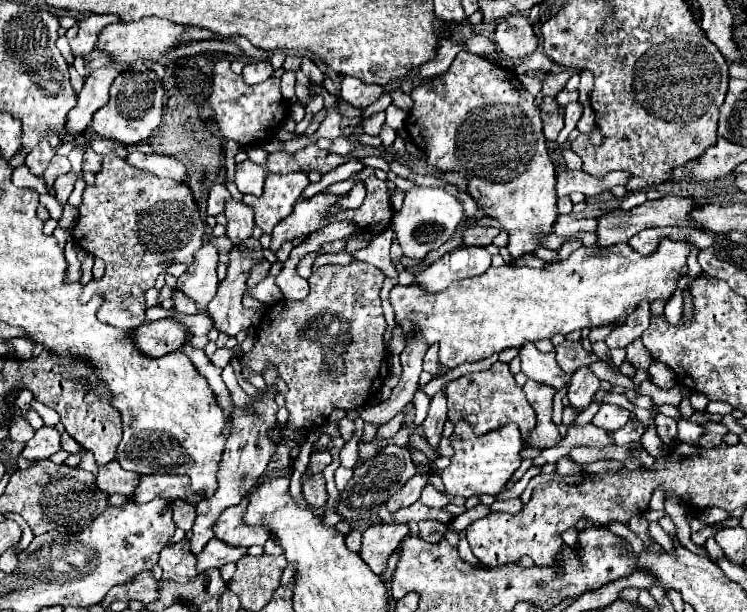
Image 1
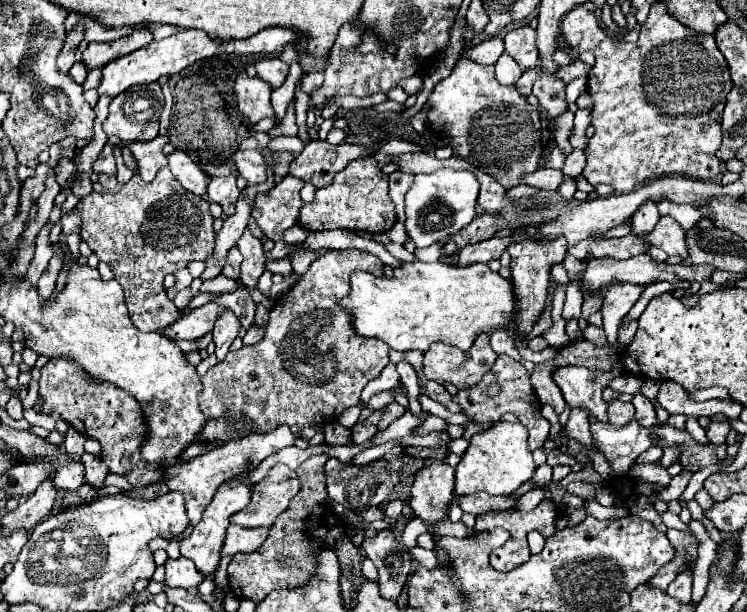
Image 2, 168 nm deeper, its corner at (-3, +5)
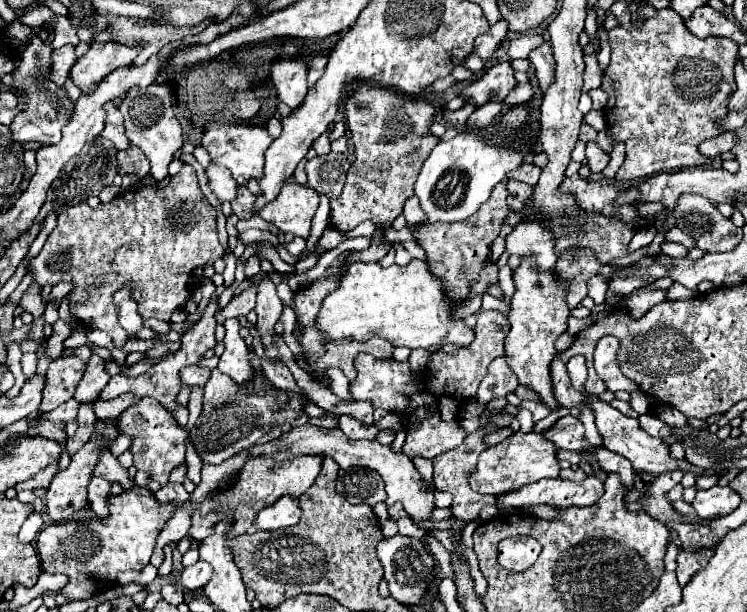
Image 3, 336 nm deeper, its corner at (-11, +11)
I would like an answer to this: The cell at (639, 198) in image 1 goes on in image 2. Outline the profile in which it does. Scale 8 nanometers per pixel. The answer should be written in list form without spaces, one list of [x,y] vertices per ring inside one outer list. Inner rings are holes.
[[[647,202],[647,206],[641,206],[641,210],[633,214],[633,234],[643,238],[649,232],[653,232],[657,222],[659,222],[657,206],[651,206],[651,202]]]

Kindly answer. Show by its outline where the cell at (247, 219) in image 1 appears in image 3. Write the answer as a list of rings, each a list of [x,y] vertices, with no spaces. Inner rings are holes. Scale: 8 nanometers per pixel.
[[[265,274],[259,284],[259,294],[257,294],[257,306],[255,306],[255,312],[257,312],[257,330],[261,334],[261,340],[263,340],[263,346],[267,348],[267,358],[269,360],[279,360],[279,354],[277,350],[273,350],[273,344],[271,344],[271,336],[273,336],[273,326],[275,322],[279,320],[281,316],[281,310],[283,310],[283,302],[281,298],[277,296],[275,292],[275,284],[271,280],[269,274]]]

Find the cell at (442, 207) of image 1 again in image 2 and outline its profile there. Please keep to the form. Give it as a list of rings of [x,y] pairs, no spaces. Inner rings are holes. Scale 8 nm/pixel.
[[[435,170],[433,174],[415,174],[405,194],[405,228],[417,248],[445,242],[449,236],[465,228],[477,214],[479,182],[469,170]]]

